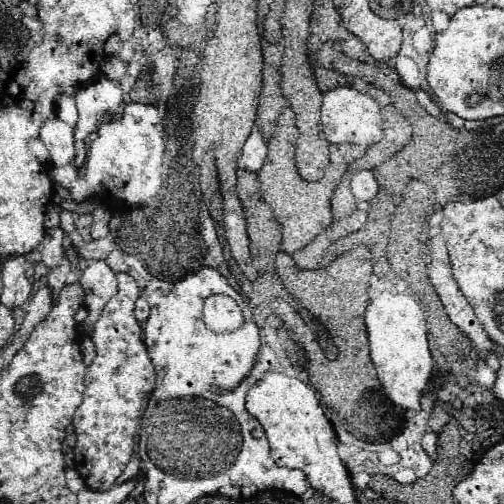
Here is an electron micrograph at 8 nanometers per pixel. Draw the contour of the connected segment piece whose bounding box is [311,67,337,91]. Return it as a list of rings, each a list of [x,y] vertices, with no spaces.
[[[317,67],[317,69],[311,69],[311,73],[313,73],[313,77],[317,79],[317,83],[325,83],[325,91],[337,87],[337,83],[333,83],[335,71],[327,71],[327,69],[319,69],[319,67]]]

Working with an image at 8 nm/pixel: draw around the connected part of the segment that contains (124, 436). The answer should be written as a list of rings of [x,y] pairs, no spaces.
[[[117,275],[119,291],[107,301],[101,317],[93,325],[91,341],[95,343],[95,359],[87,367],[85,395],[73,415],[77,443],[73,447],[73,469],[93,491],[109,491],[123,473],[133,445],[135,419],[149,391],[155,387],[155,369],[147,355],[139,321],[135,319],[135,301],[139,287],[131,275]]]

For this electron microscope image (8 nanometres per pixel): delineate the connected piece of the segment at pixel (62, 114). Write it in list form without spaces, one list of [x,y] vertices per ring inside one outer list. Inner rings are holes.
[[[63,95],[63,97],[59,98],[59,101],[57,102],[57,115],[59,119],[75,128],[75,125],[77,124],[78,113],[73,97],[67,97],[67,95]]]

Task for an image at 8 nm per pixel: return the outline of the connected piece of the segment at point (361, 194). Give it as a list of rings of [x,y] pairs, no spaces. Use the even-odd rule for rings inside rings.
[[[357,169],[351,175],[349,185],[357,201],[369,201],[377,193],[377,181],[369,169]]]

